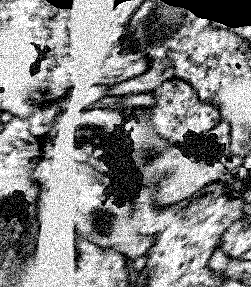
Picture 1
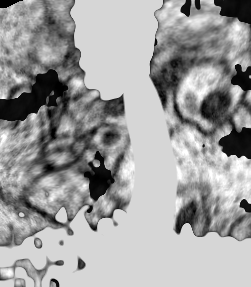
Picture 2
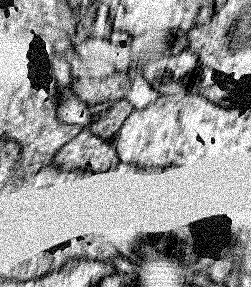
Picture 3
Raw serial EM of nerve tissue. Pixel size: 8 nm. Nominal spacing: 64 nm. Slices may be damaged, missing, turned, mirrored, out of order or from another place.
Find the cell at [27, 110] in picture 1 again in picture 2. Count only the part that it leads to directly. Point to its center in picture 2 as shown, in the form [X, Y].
[77, 85]

